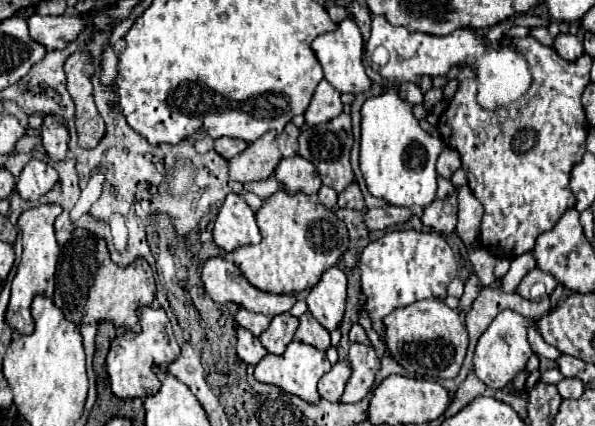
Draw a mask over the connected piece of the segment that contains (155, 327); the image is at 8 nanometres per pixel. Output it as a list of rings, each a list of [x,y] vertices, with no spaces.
[[[139,308],[139,324],[141,332],[127,332],[121,340],[111,342],[111,350],[107,356],[107,372],[109,372],[109,382],[111,382],[111,392],[121,398],[147,398],[153,392],[159,390],[161,382],[157,374],[153,372],[155,366],[159,364],[171,364],[179,356],[179,344],[175,342],[171,322],[165,314],[163,308]]]

